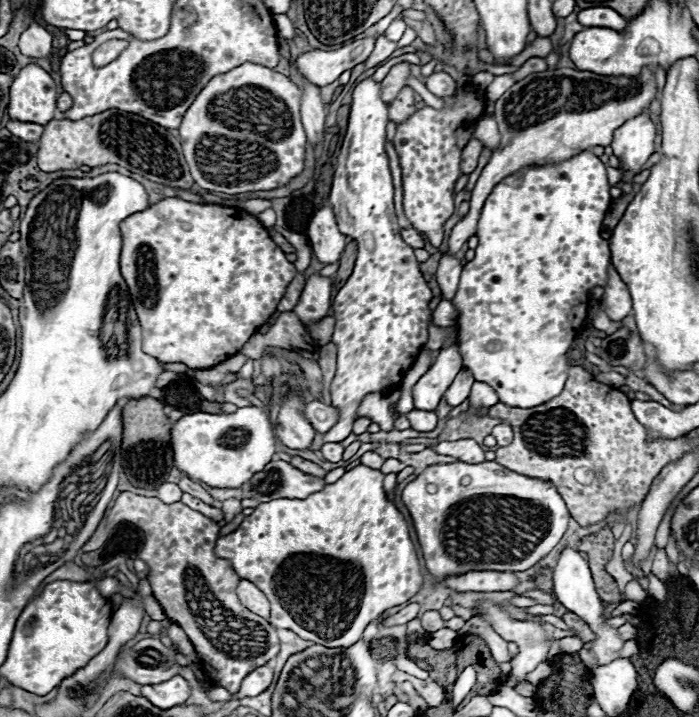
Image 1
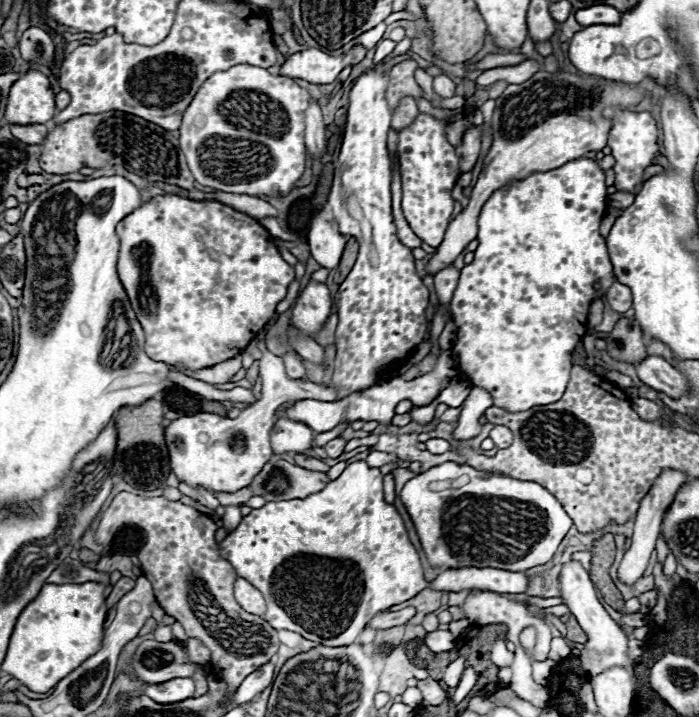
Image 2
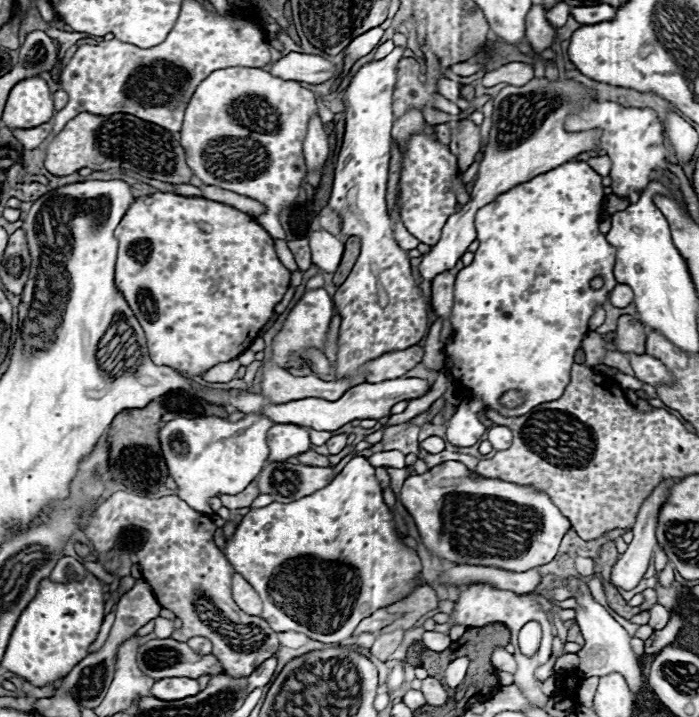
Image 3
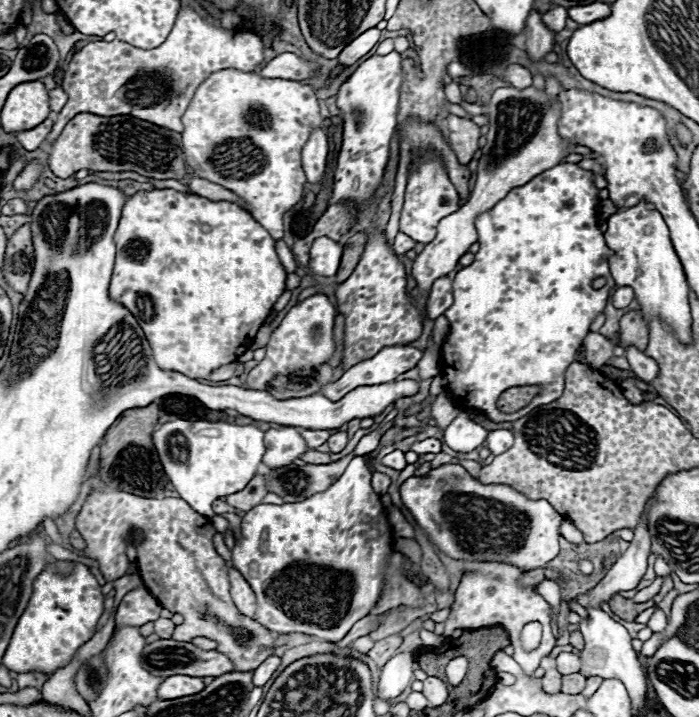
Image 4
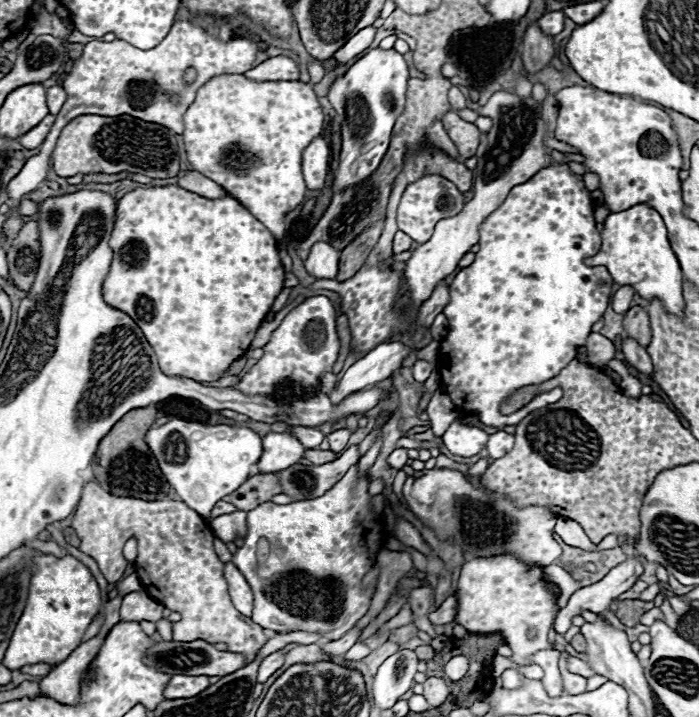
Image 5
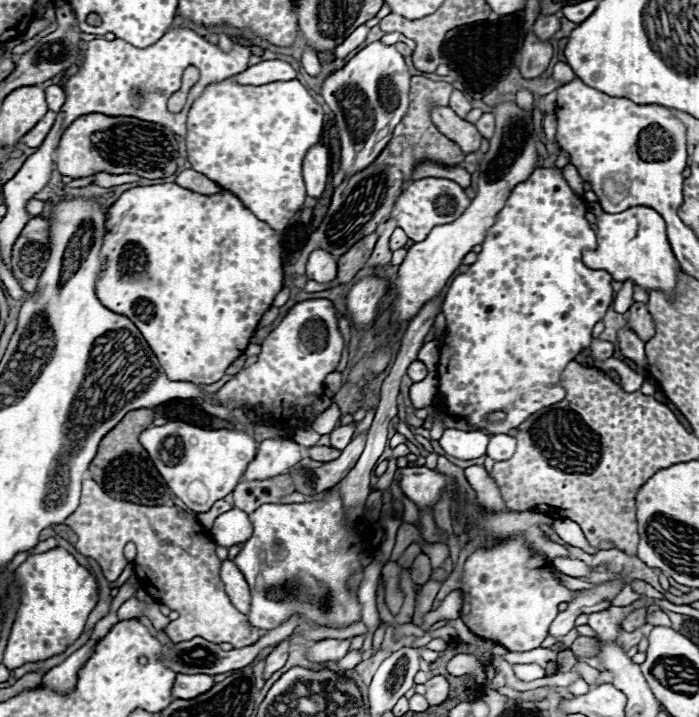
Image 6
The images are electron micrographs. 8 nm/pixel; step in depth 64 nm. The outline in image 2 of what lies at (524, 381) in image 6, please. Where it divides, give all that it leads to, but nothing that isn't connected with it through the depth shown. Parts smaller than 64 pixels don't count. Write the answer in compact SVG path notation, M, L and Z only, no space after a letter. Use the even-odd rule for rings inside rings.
M576 158L566 162L564 166L556 168L556 170L548 170L548 172L532 172L530 176L522 178L522 180L512 180L506 186L498 188L488 202L484 204L480 218L478 218L478 248L476 248L476 256L472 264L466 264L460 270L460 280L458 280L458 288L454 290L454 298L450 302L450 310L452 310L452 320L458 326L456 332L456 340L452 350L458 354L460 364L458 370L460 374L464 374L474 386L486 388L492 396L494 396L494 406L506 408L508 412L524 412L532 406L544 406L544 404L552 404L554 400L558 400L568 384L570 378L570 368L572 368L572 350L576 348L578 340L584 336L586 332L586 318L588 318L588 310L590 310L590 302L604 296L604 292L610 288L610 284L614 282L612 276L612 262L608 256L608 248L606 248L606 240L600 236L598 228L600 228L600 220L606 212L606 182L604 182L604 170L598 166L598 162L594 158ZM594 282L598 282L602 288L600 292L594 290Z

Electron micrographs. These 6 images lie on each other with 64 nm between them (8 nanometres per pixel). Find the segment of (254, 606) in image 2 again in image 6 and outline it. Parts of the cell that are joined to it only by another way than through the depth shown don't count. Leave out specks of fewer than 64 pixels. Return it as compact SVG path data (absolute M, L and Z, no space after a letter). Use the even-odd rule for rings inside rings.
M224 560L222 562L222 570L220 570L226 594L230 596L232 604L242 612L248 614L250 612L250 588L242 576L242 572L236 568L236 564L232 560Z

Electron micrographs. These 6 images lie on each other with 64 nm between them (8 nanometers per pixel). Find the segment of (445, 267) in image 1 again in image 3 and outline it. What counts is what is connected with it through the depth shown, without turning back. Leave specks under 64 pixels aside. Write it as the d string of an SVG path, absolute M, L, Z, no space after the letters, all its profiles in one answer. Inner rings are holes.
M450 270L438 274L432 280L432 308L440 318L450 318L454 280L456 280L456 276Z

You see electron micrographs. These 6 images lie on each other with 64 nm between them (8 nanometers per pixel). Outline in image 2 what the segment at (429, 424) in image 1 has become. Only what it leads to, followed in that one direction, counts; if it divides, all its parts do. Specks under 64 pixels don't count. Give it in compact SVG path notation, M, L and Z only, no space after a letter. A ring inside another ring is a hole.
M432 404L432 406L426 406L426 408L414 408L412 412L410 412L410 416L412 416L412 420L416 422L416 424L430 424L432 420L434 420L434 408L436 408L436 404Z

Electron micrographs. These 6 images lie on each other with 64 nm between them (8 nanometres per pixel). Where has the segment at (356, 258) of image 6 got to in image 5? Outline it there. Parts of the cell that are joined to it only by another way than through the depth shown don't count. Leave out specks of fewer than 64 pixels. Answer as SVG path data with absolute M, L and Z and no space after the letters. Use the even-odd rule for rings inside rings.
M378 220L374 226L366 228L362 234L358 234L358 236L342 250L340 270L338 270L338 276L336 276L338 282L344 282L344 280L348 280L350 276L354 276L354 274L358 272L358 268L364 264L366 256L370 254L370 250L372 250L374 244L378 242L380 232L382 232L382 226L384 226L384 220Z

